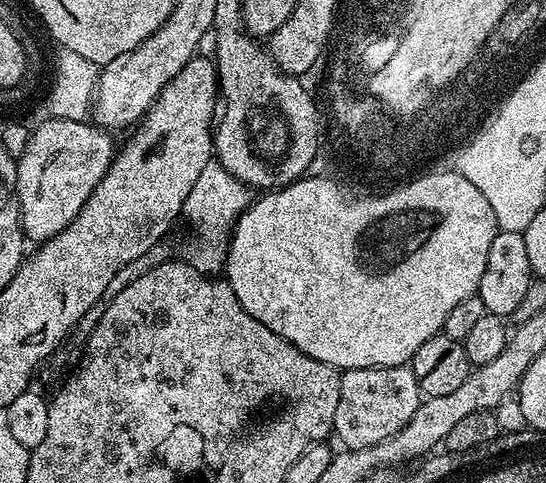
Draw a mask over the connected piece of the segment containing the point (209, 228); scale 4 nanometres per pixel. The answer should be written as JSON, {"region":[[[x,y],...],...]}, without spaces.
{"region":[[[213,160],[206,165],[198,176],[183,205],[181,216],[192,222],[194,235],[199,240],[184,254],[185,260],[200,273],[214,275],[227,264],[228,243],[235,221],[251,205],[252,191],[236,177],[230,175],[220,162]]]}

